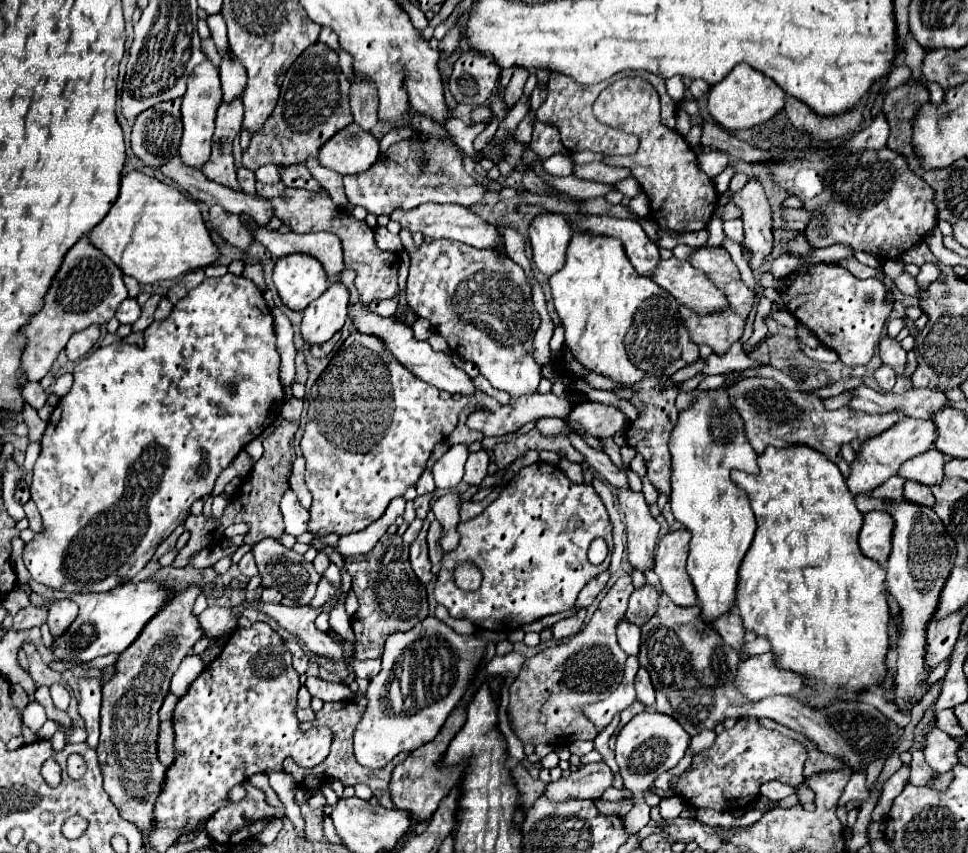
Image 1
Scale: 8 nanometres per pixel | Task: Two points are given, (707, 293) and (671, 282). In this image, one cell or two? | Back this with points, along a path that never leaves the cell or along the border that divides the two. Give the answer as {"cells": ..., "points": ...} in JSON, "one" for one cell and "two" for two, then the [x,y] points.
{"cells":"one","points":[[687,289]]}

